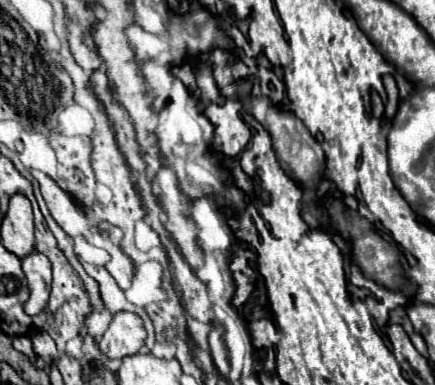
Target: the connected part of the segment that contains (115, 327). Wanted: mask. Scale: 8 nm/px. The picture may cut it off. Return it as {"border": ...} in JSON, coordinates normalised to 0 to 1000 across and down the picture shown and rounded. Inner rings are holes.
{"border":[[[264,813],[228,886],[228,906],[251,932],[283,932],[315,917],[338,881],[329,829],[315,813]]]}

